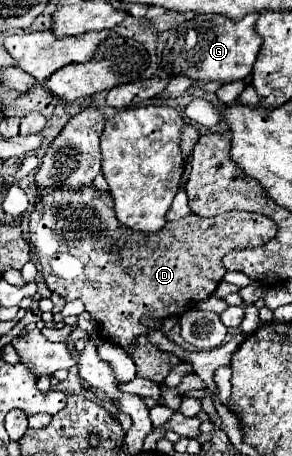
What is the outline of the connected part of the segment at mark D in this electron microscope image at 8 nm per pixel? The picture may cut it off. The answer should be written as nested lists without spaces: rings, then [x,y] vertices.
[[[94,185],[82,187],[80,191],[56,187],[50,189],[48,195],[42,193],[36,199],[32,213],[28,215],[28,227],[30,243],[42,265],[42,275],[48,289],[58,293],[64,301],[80,299],[96,321],[98,335],[110,343],[120,345],[122,349],[134,349],[132,361],[138,367],[138,377],[150,379],[154,383],[162,383],[166,375],[180,363],[180,359],[174,353],[160,351],[148,339],[148,333],[154,329],[144,325],[142,319],[154,317],[162,321],[168,317],[180,317],[190,309],[190,303],[196,307],[200,301],[210,297],[222,281],[226,269],[222,267],[220,259],[224,253],[232,249],[260,247],[276,235],[276,223],[270,217],[248,211],[228,211],[210,219],[190,213],[178,221],[166,223],[156,233],[136,233],[130,227],[118,223],[110,191],[98,191]]]

